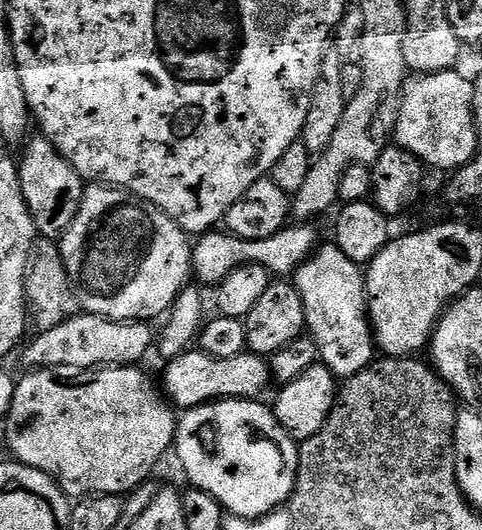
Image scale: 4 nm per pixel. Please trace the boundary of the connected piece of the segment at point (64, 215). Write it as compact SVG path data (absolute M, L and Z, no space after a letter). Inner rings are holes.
M44 136L37 137L31 137L25 143L26 151L23 152L22 158L20 154L18 162L18 175L35 231L43 239L58 240L70 227L72 220L76 220L76 212L82 203L84 179L48 139Z

